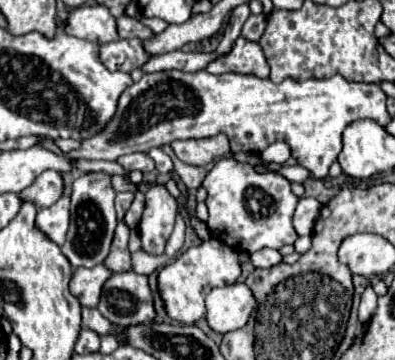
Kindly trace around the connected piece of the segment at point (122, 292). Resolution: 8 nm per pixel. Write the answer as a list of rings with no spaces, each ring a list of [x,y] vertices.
[[[135,271],[113,273],[103,285],[99,313],[115,325],[139,325],[155,319],[147,275]]]

